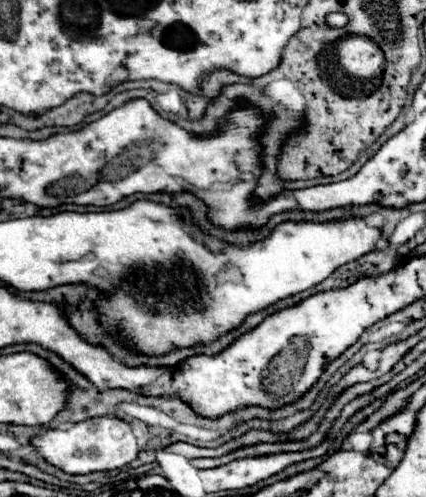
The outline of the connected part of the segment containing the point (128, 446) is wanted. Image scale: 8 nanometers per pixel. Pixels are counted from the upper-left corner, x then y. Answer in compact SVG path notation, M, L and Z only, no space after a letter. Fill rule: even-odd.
M115 415L85 419L85 421L73 423L73 427L67 431L49 429L43 435L33 439L33 447L37 449L37 453L43 459L47 459L55 467L59 467L67 473L73 473L73 475L121 469L121 467L129 465L139 453L137 437L133 435L131 425Z

